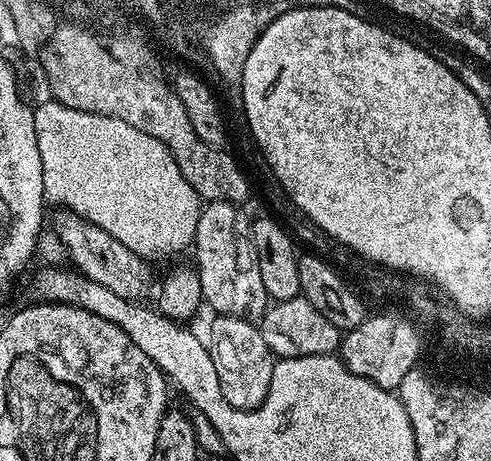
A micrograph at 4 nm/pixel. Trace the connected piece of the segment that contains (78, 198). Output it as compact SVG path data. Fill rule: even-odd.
M47 99L32 110L34 133L41 154L44 198L63 205L82 219L103 229L144 259L175 253L194 244L197 219L203 203L181 173L180 165L159 139L146 135L116 117L81 112Z

